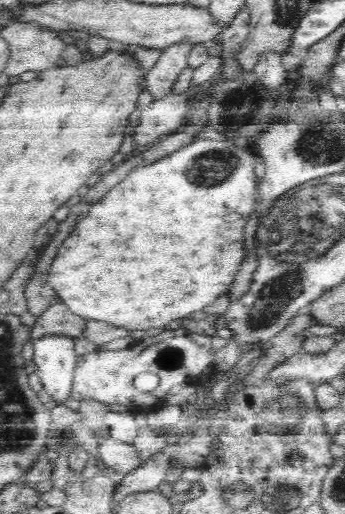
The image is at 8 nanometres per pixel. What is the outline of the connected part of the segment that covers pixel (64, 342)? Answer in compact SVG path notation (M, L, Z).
M48 333L30 342L39 382L52 397L53 403L69 398L68 390L78 357L75 352L75 337L66 333Z

